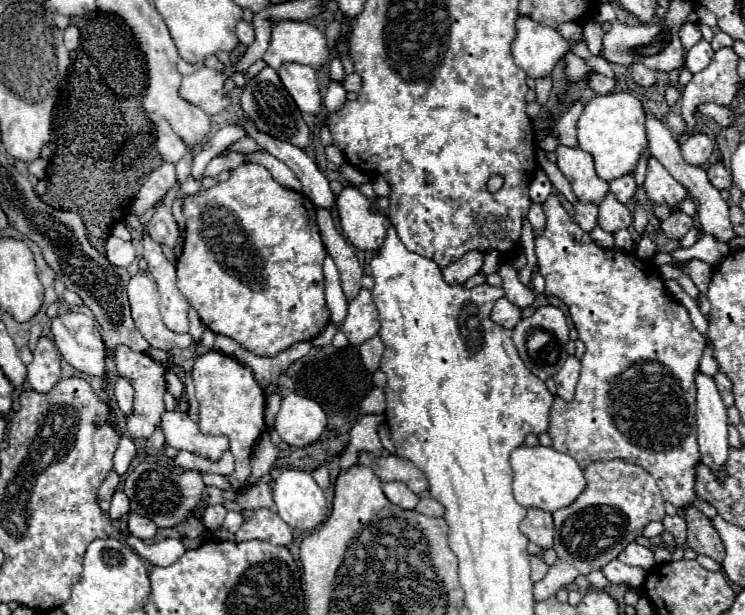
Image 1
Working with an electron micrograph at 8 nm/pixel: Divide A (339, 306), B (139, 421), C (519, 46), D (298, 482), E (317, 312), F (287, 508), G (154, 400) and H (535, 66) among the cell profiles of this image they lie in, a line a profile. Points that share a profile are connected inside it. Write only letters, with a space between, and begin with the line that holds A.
A
B G
C H
D F
E

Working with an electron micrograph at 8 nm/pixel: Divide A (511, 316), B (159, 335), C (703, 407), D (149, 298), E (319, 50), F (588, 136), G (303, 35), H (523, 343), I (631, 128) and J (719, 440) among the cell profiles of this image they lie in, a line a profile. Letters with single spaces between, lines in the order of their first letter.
A
B D
C J
E G
F I
H

